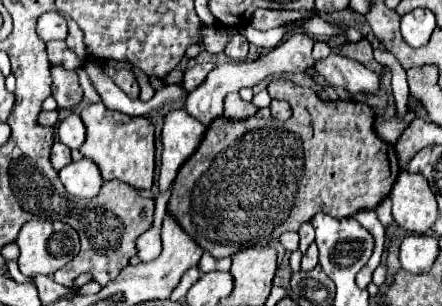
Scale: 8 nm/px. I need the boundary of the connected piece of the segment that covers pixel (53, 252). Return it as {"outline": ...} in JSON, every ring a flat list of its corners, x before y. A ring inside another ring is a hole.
{"outline":[[32,220,22,226,16,244,20,246,20,258,18,268,26,276,38,276,38,274,54,274,58,268,62,268,68,260,72,260,80,250,80,236,78,232,60,220,48,222,48,220]]}

